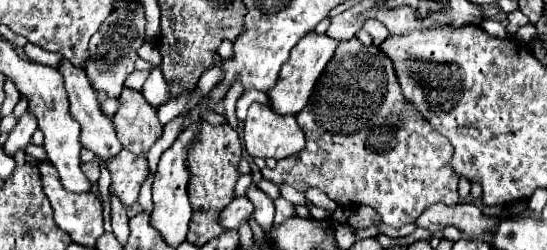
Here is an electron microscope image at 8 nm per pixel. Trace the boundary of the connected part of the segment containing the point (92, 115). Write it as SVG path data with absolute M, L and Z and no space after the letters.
M64 58L60 60L58 64L58 70L62 72L64 76L64 88L68 92L68 100L70 100L70 114L74 116L74 120L82 126L82 134L80 134L80 142L84 148L92 150L98 158L108 158L108 156L114 156L120 152L120 144L118 144L118 138L116 138L116 132L114 132L114 126L112 126L112 120L108 116L102 114L100 106L98 106L98 98L96 98L96 92L94 88L90 86L90 80L86 76L86 72L70 62L66 62Z

